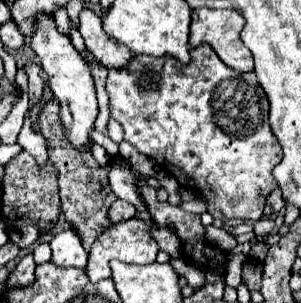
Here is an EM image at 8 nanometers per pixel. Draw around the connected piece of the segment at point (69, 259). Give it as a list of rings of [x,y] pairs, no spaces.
[[[73,228],[59,232],[49,244],[51,244],[51,250],[53,250],[53,258],[51,258],[53,264],[85,268],[87,250],[83,248],[83,242],[79,242],[79,236]]]

